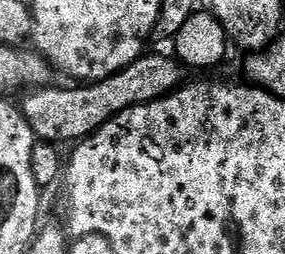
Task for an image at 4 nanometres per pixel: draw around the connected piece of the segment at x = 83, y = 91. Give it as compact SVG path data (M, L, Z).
M141 56L132 65L125 66L105 79L76 84L76 89L44 87L24 92L23 105L21 104L23 118L40 141L78 143L90 133L97 132L106 121L113 119L116 113L134 105L155 101L180 88L180 62L168 57Z

